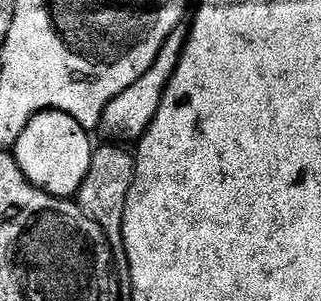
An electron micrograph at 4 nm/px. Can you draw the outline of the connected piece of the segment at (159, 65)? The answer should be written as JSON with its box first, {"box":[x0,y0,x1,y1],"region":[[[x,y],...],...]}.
{"box":[100,29,186,144],"region":[[[185,29],[174,30],[172,36],[168,36],[168,40],[164,40],[164,48],[160,48],[156,60],[152,60],[152,68],[148,68],[148,72],[144,72],[144,76],[140,76],[140,80],[136,80],[136,84],[132,84],[132,88],[126,88],[124,92],[120,92],[120,96],[116,96],[116,100],[112,100],[112,104],[108,104],[108,108],[102,113],[100,134],[106,137],[103,139],[114,144],[134,144],[145,134],[147,128],[152,124],[152,120],[160,108],[160,100],[180,64],[186,47],[186,36]]]}

